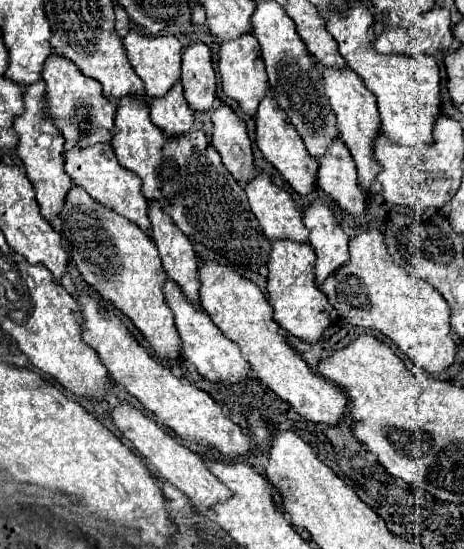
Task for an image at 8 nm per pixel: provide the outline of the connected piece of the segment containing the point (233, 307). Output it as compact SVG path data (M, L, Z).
M210 259L200 263L202 307L218 325L218 329L240 347L244 359L252 365L252 375L260 379L262 385L272 389L280 399L290 403L294 411L308 421L330 427L338 425L346 411L348 397L330 381L314 375L310 367L286 343L280 325L272 317L272 305L266 301L264 293L254 283L228 267L222 267Z

